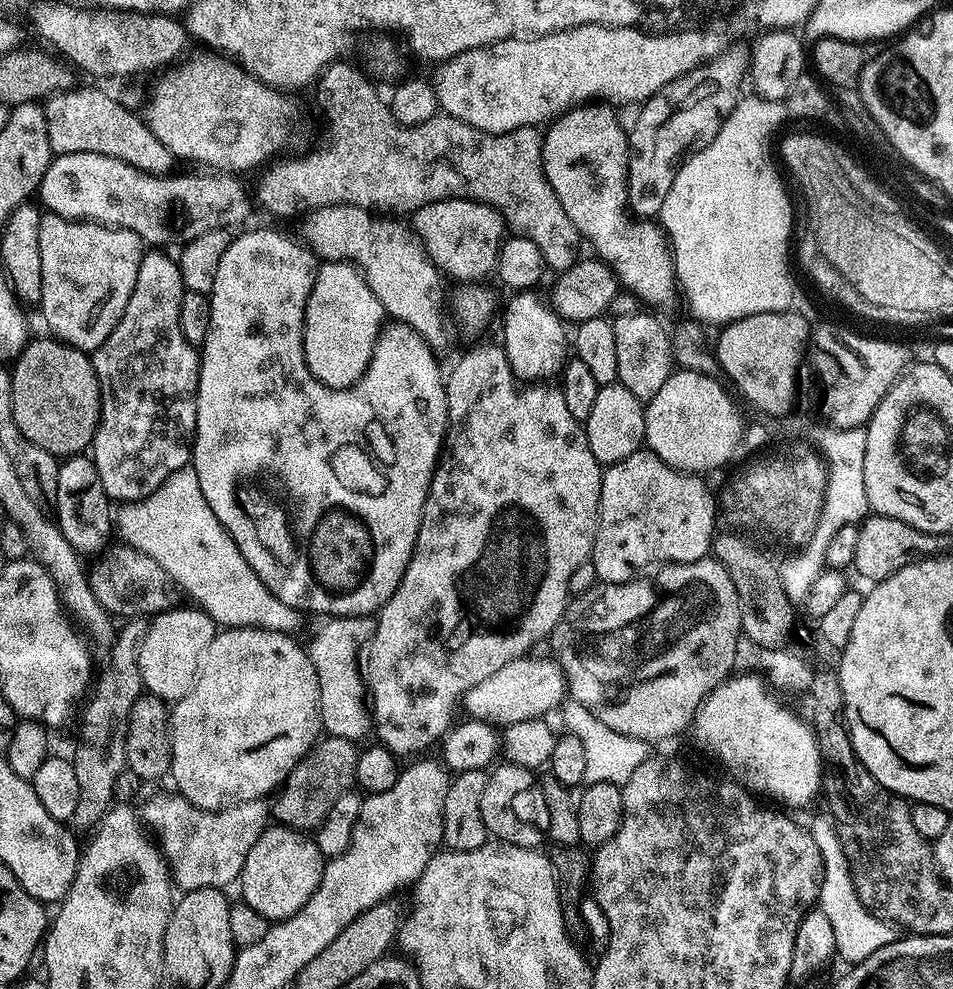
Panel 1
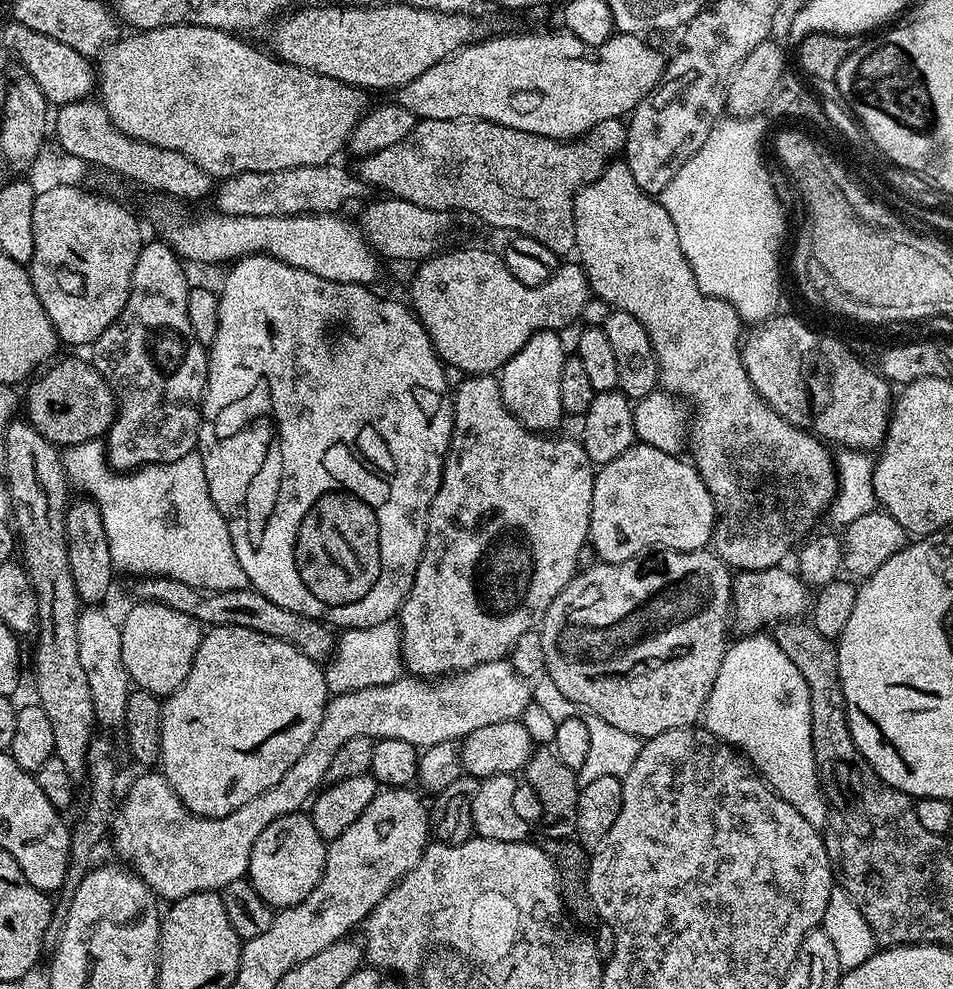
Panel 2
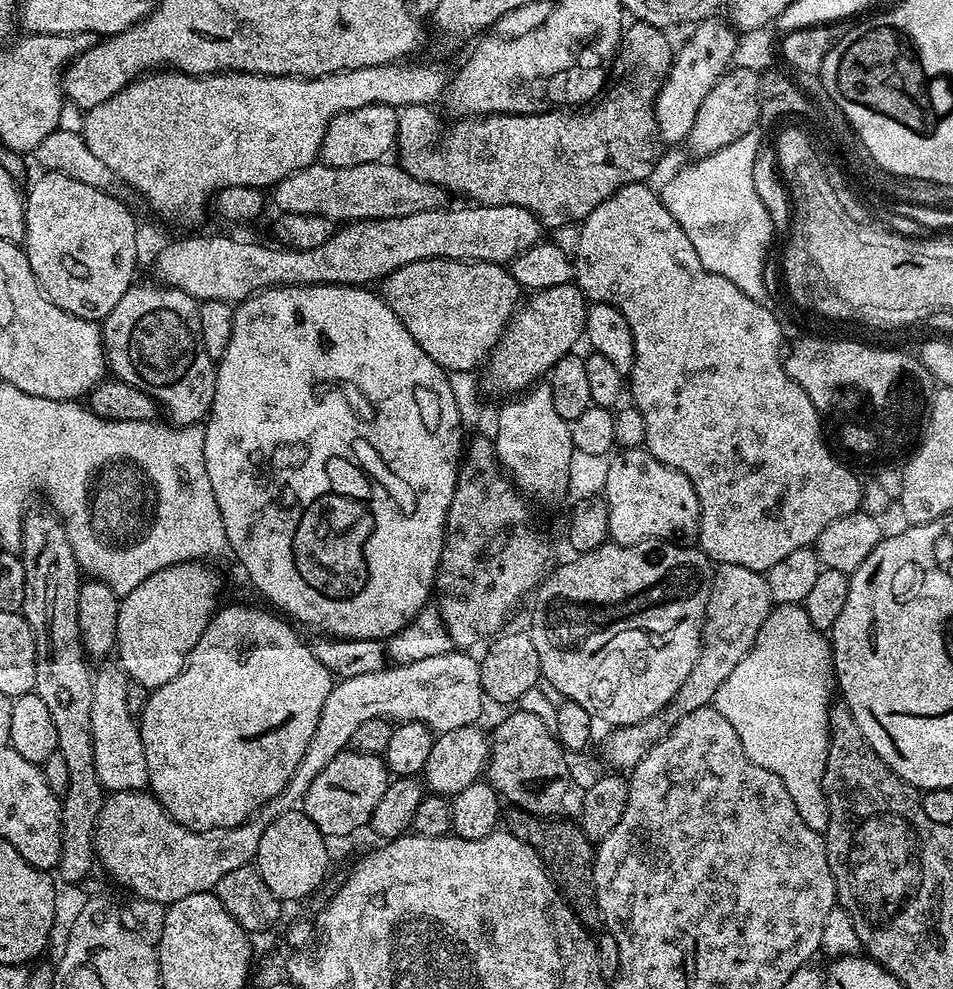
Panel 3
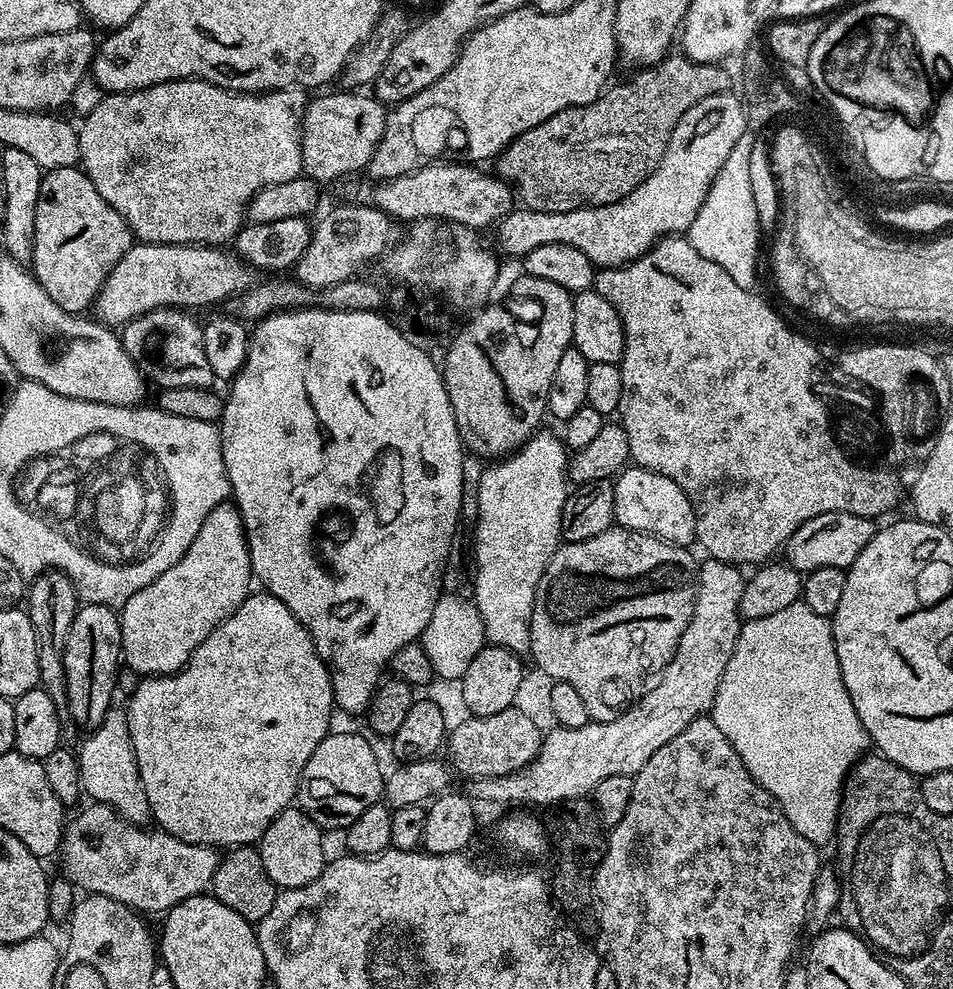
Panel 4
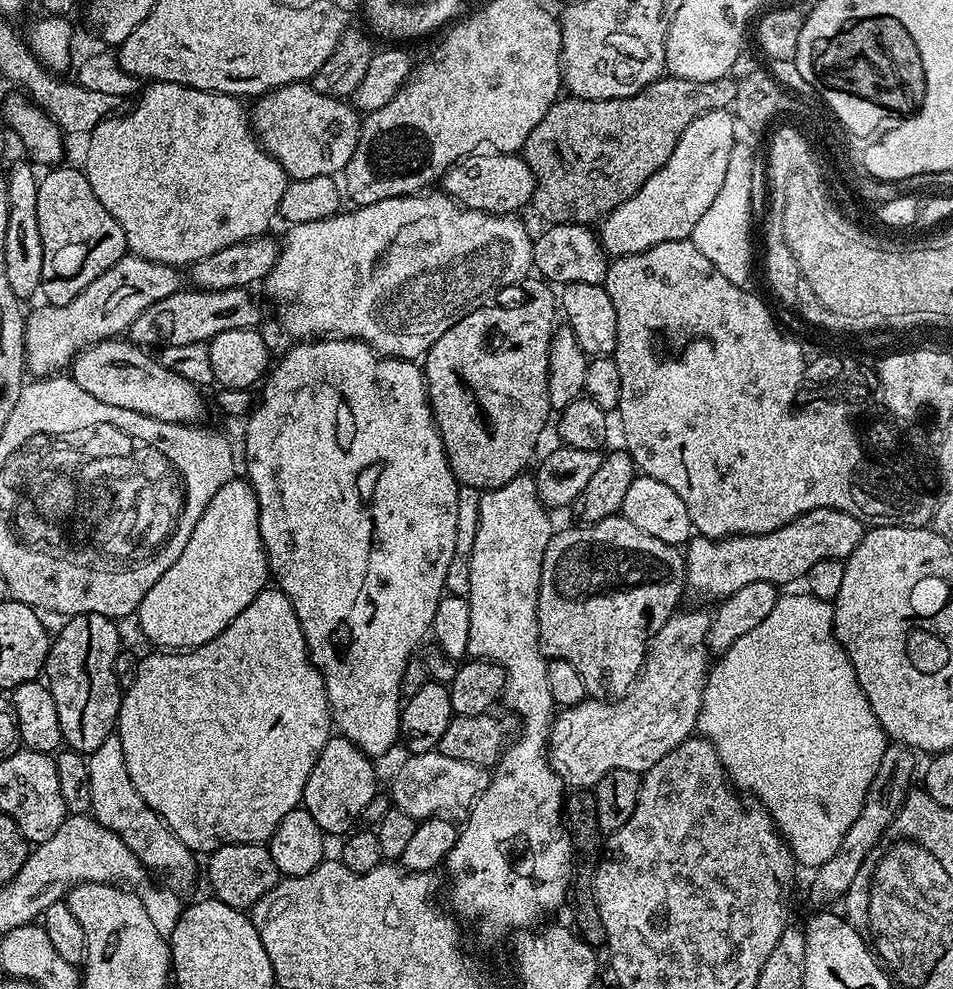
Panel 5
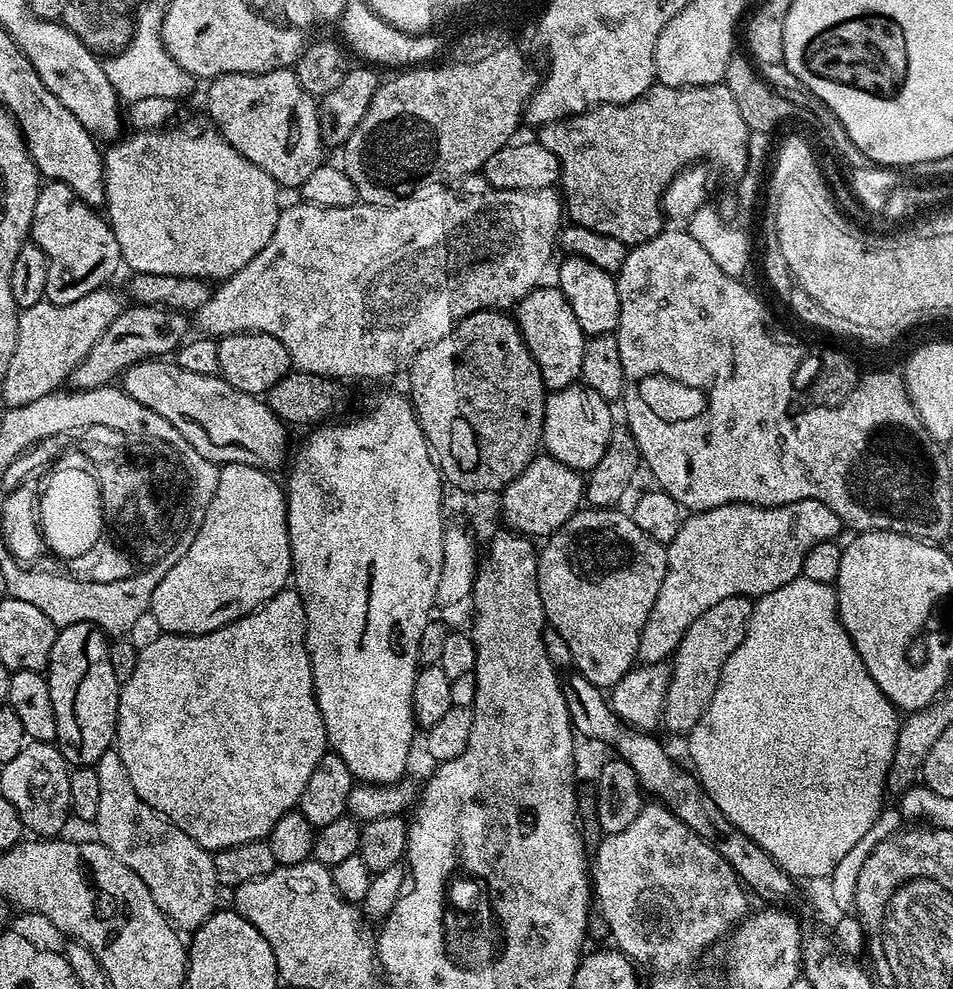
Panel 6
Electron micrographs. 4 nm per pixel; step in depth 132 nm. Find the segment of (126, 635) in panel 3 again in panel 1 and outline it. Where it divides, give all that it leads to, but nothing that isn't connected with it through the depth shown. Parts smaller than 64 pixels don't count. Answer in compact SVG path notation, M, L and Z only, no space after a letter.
M169 607L151 617L148 633L142 642L140 651L140 669L142 682L151 695L165 702L175 702L186 698L192 692L200 677L200 666L210 642L216 636L218 625L211 620L204 609Z

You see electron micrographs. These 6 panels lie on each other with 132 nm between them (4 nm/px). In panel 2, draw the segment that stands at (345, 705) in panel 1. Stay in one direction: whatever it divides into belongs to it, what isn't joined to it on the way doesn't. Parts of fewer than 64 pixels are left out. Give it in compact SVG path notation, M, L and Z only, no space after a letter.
M395 619L378 622L378 626L341 631L330 659L323 665L326 686L332 694L386 686L405 668L400 650L400 625Z

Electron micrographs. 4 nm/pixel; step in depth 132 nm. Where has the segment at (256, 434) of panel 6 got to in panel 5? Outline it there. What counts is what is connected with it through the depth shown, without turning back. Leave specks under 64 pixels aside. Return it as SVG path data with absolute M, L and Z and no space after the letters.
M124 338L100 340L97 344L91 344L83 352L77 354L76 359L70 365L70 375L86 394L98 398L98 402L106 402L106 406L122 406L122 410L134 410L143 416L158 418L162 422L171 424L199 425L204 416L204 396L197 385L191 384L186 378L182 378L166 370L159 359L147 356L149 354L143 347L137 347Z

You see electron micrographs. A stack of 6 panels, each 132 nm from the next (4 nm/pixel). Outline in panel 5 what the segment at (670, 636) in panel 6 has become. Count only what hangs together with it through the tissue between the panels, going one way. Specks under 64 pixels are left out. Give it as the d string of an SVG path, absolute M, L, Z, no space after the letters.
M819 508L766 534L727 536L724 540L711 540L696 534L688 541L683 553L686 588L691 594L709 596L712 602L719 602L725 596L734 594L734 590L750 586L750 582L770 582L783 586L791 580L799 581L810 566L814 566L814 562L847 560L858 542L862 542L865 531L863 520L842 510Z

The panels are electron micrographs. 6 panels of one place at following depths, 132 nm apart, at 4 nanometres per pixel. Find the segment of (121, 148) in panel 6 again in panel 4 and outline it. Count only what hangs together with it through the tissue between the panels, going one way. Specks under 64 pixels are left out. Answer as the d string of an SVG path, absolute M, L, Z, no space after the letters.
M171 80L160 84L160 92L152 92L152 96L148 96L148 108L144 108L144 140L136 140L136 152L116 152L116 184L100 184L98 194L102 194L102 198L106 198L106 202L110 202L110 206L122 214L137 241L145 244L223 245L223 240L231 241L240 231L246 220L246 205L258 192L278 182L290 182L303 173L300 121L306 107L305 100L305 93L300 90L245 94L230 92L227 88L207 84L204 80Z

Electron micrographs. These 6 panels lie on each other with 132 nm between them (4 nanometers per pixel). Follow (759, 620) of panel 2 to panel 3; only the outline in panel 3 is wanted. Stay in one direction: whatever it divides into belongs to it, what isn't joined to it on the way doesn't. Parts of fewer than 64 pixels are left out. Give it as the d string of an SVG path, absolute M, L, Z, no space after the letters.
M716 564L712 573L712 593L706 606L704 634L700 642L698 662L694 662L694 670L690 670L686 682L678 690L678 694L664 710L646 718L637 724L625 728L613 727L612 732L604 740L604 756L616 770L631 770L638 761L648 753L690 710L707 708L715 701L718 686L730 678L734 666L742 662L742 658L754 646L758 638L758 630L762 630L762 622L773 610L772 595L768 589L767 579L754 570L746 570L746 566L733 564Z

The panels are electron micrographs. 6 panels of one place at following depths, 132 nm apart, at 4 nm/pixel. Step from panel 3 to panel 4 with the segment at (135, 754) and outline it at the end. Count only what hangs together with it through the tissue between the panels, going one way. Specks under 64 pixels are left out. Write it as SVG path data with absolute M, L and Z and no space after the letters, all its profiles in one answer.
M119 706L109 708L104 721L85 736L88 737L85 738L84 745L78 748L83 795L89 801L112 808L117 816L121 816L126 822L143 825L144 819L147 821L150 813L146 802L146 790L142 786L136 755L132 749L125 709Z

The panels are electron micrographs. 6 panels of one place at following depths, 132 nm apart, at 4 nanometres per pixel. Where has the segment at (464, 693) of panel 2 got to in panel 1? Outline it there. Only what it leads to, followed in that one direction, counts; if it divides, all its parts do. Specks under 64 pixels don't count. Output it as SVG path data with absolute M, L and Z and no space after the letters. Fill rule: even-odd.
M525 658L506 662L498 674L474 686L466 697L469 717L507 726L543 717L551 708L559 709L566 700L566 673L555 659ZM171 794L172 796L156 796L148 804L148 812L156 823L158 843L164 859L172 873L175 887L181 893L193 892L199 888L227 889L227 884L235 885L240 878L240 871L246 862L246 854L254 847L254 842L270 824L270 808L264 800L247 800L241 804L229 804L211 812L205 808L194 806L185 796Z

